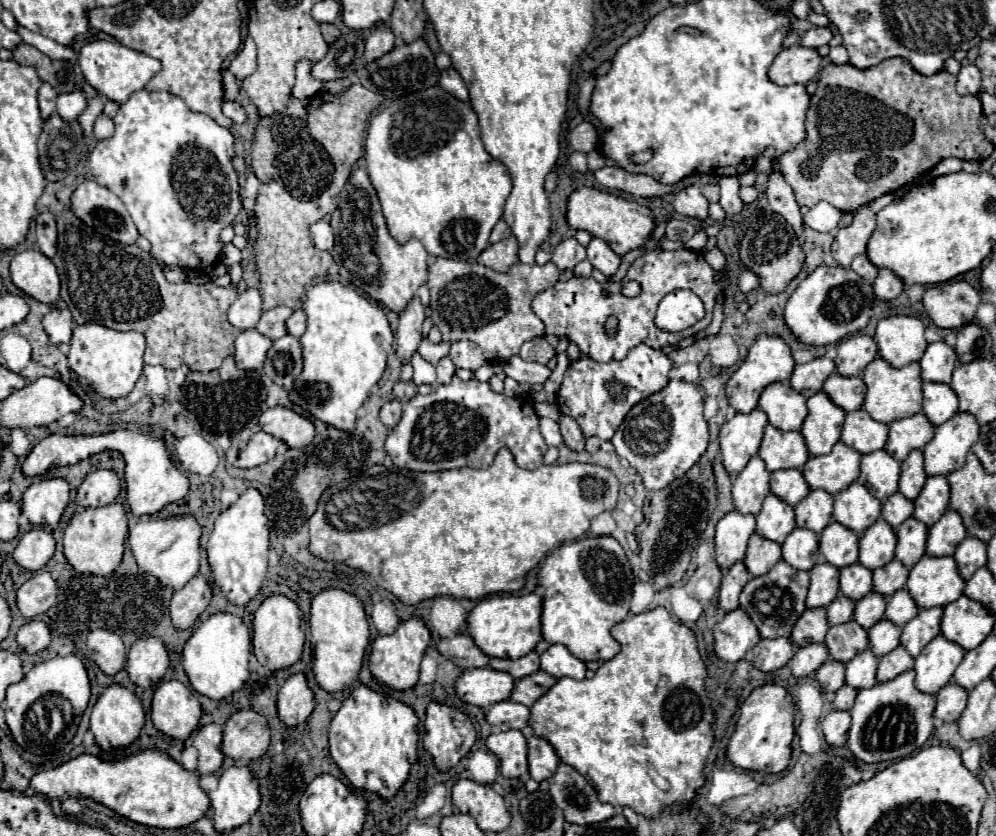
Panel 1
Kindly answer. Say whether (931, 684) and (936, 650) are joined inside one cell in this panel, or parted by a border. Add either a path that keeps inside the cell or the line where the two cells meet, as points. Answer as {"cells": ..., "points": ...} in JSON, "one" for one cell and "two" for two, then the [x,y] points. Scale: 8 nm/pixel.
{"cells":"one","points":[[935,667]]}

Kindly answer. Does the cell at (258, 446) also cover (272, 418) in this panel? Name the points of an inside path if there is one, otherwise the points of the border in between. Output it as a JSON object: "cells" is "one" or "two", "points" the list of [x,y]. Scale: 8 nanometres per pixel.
{"cells":"two","points":[[258,429],[267,432],[268,434],[275,436],[276,438],[279,438],[281,441],[283,441],[284,446]]}

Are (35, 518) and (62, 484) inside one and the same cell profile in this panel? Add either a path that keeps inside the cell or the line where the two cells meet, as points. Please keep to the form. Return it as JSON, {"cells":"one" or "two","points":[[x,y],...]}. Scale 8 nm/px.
{"cells":"one","points":[[36,511]]}

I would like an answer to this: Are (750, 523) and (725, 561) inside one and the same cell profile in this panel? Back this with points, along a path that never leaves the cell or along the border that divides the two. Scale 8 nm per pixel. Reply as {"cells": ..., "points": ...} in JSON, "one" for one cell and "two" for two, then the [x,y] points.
{"cells":"one","points":[[738,540],[726,562]]}

